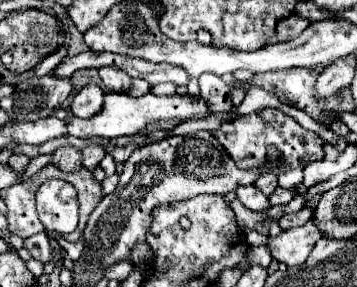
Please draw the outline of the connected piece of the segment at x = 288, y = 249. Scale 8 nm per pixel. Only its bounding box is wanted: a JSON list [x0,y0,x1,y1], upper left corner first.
[246,218,322,266]

